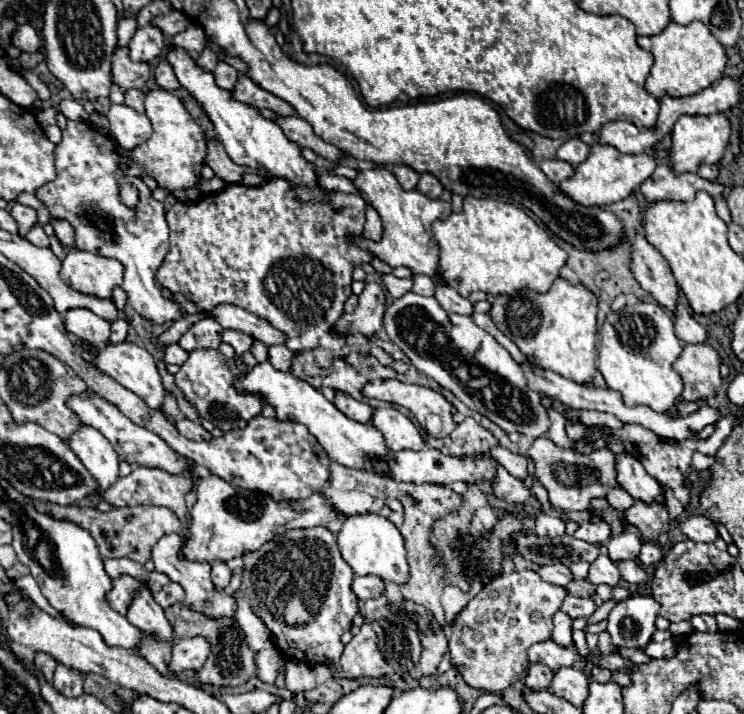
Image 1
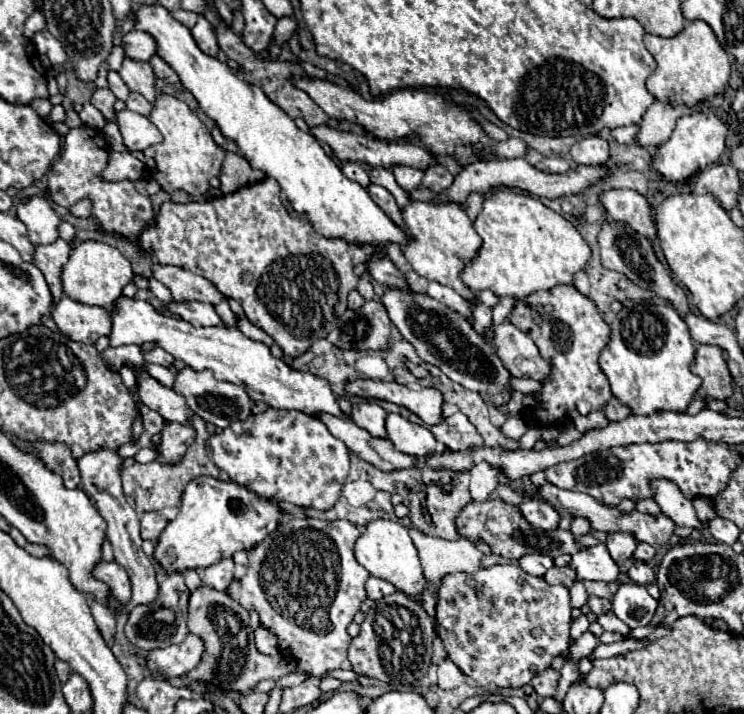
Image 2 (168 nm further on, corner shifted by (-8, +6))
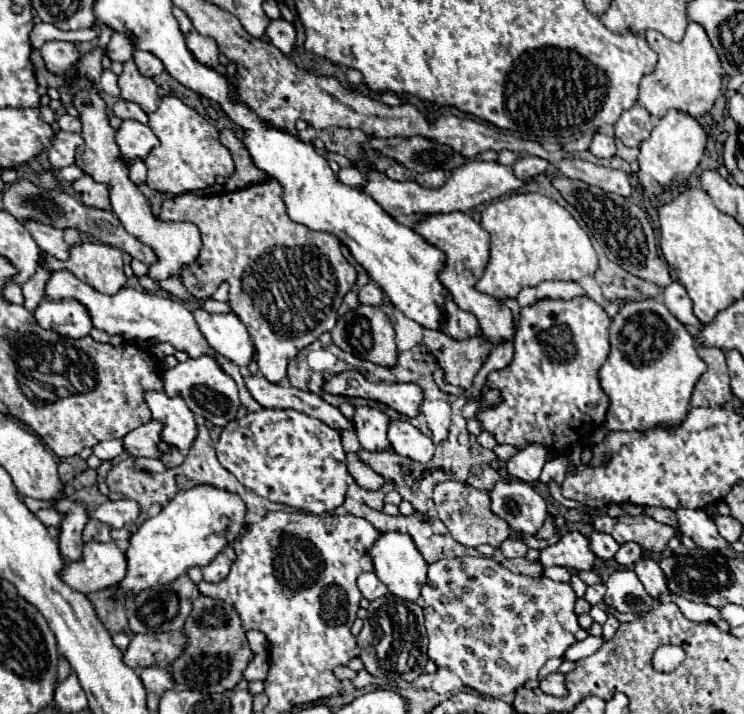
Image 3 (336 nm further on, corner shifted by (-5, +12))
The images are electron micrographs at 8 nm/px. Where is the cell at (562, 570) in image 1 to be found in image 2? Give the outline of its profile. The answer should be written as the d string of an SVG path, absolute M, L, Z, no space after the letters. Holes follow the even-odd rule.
M528 554L520 558L520 568L532 576L542 576L554 566L554 560L544 554Z

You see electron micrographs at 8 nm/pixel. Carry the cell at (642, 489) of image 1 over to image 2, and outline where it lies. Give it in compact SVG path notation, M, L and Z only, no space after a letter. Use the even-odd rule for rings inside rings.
M658 480L650 482L650 486L654 486L654 502L676 522L676 526L700 528L700 520L696 518L692 504L688 504L688 498L678 490L678 486L674 486L674 482Z

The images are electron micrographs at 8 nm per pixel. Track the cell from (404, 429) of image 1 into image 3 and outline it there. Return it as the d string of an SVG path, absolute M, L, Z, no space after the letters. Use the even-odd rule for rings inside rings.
M403 420L389 424L389 442L397 454L407 456L415 462L427 462L435 454L433 440Z

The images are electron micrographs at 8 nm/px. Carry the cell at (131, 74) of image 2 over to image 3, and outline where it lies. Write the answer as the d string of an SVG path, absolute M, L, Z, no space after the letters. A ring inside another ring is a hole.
M129 60L123 64L123 72L119 76L119 90L121 90L121 100L135 102L143 108L143 112L151 114L157 108L159 100L159 88L151 78L145 78L137 72L137 66Z

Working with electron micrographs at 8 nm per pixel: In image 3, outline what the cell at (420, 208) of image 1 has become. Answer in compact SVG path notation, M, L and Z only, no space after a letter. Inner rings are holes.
M465 212L427 216L425 220L417 222L415 232L419 236L423 236L423 240L433 244L435 248L445 252L447 262L445 262L445 268L441 270L439 278L441 278L443 286L449 290L449 294L453 296L453 300L457 302L457 306L461 310L467 310L467 312L477 316L483 334L493 344L499 344L501 340L513 338L511 310L499 298L493 298L493 296L487 296L487 294L481 294L479 290L475 290L475 282L479 280L479 276L483 276L487 260L489 260L489 234Z

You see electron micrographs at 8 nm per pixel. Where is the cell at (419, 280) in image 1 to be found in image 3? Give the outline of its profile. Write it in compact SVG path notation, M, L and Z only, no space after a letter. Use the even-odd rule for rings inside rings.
M447 296L447 300L445 300L445 312L447 312L447 334L453 340L467 340L481 332L477 318L471 316L471 312L461 310L453 302L451 296Z

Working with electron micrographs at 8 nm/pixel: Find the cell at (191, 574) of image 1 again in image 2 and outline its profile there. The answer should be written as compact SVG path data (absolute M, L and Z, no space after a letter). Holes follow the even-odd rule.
M144 512L140 516L140 526L142 526L142 530L140 530L142 538L156 544L158 538L160 538L160 534L162 534L162 530L168 526L168 520L158 518L156 512Z

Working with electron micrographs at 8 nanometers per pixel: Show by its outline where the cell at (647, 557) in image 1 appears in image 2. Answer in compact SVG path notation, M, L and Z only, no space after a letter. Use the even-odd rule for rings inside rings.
M640 542L638 548L636 548L636 552L634 552L634 558L636 560L642 560L642 562L650 562L654 558L654 554L656 554L656 548L654 546Z

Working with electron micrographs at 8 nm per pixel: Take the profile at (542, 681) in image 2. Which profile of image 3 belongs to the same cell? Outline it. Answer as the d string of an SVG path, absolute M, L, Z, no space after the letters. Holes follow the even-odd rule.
M553 672L553 674L547 674L545 680L541 680L541 686L539 686L545 694L551 694L551 696L567 696L567 688L565 688L565 676L561 672Z

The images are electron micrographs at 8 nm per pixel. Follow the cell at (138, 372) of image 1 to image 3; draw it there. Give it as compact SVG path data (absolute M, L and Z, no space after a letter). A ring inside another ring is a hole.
M147 392L145 400L153 414L153 420L163 424L163 440L181 452L187 452L197 436L197 424L185 400L179 396L169 398L165 392Z

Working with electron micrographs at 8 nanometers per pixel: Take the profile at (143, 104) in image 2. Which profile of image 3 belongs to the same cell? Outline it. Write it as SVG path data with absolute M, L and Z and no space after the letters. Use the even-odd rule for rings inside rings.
M117 100L117 104L113 106L113 112L115 116L119 116L121 120L137 120L141 124L147 124L147 114L133 102L123 102L123 100Z

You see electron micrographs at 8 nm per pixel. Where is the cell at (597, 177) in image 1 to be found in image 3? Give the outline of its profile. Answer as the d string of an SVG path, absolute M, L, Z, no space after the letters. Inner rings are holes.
M469 160L467 164L459 166L451 178L437 190L429 190L419 186L413 180L407 182L395 182L389 180L383 172L371 168L365 172L367 176L367 184L363 184L363 192L367 196L371 196L389 216L399 216L399 214L447 214L447 212L467 212L473 210L477 206L481 206L483 202L489 202L493 198L499 198L511 190L521 188L523 184L527 184L527 180L519 180L515 178L511 166L501 166L497 162L475 162Z

